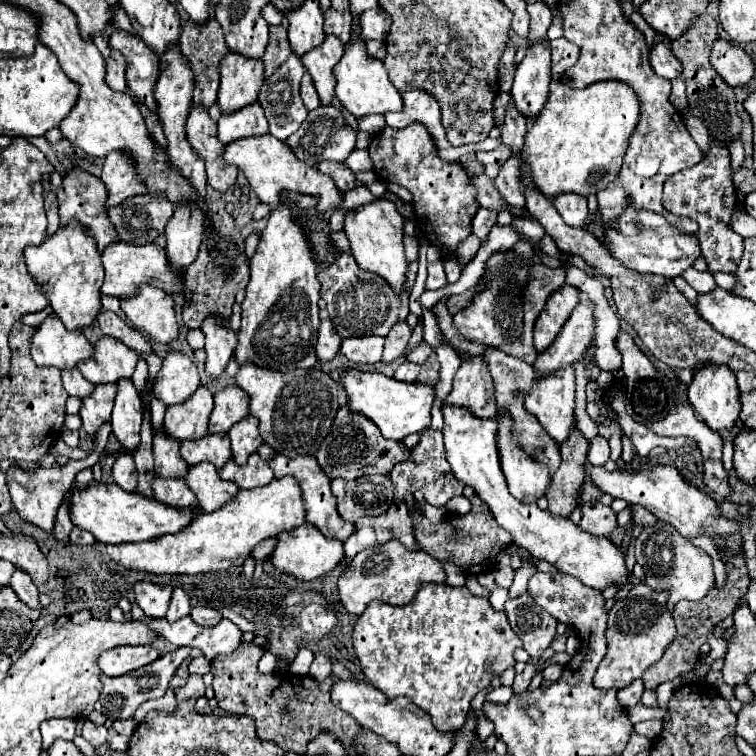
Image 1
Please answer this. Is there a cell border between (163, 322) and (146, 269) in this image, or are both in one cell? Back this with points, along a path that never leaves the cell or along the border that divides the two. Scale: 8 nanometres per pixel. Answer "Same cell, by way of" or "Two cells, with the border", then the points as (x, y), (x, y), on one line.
Two cells, with the border (120, 299), (125, 296), (133, 297), (136, 295), (137, 288), (144, 283), (152, 284), (158, 289), (162, 288), (165, 292), (175, 296)

